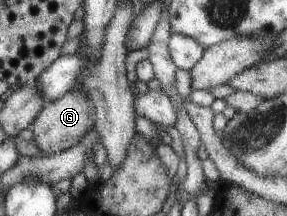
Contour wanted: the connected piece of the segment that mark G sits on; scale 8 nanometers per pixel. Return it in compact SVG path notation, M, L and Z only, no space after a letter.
M68 90L55 101L46 102L29 127L40 153L48 155L76 145L82 139L82 135L93 127L93 119L93 107L85 92Z

